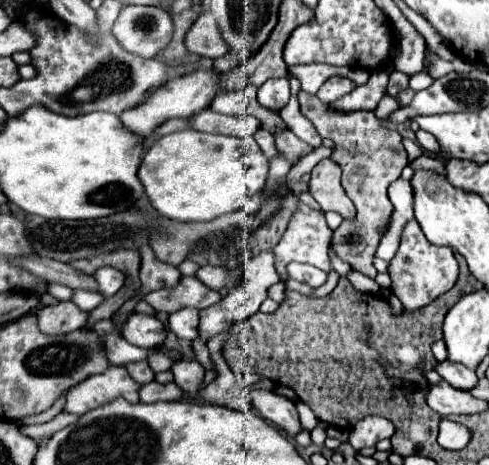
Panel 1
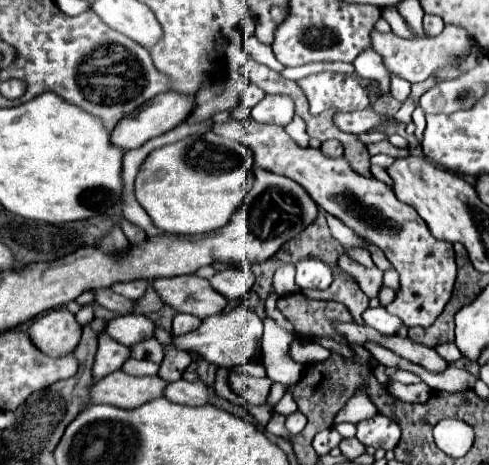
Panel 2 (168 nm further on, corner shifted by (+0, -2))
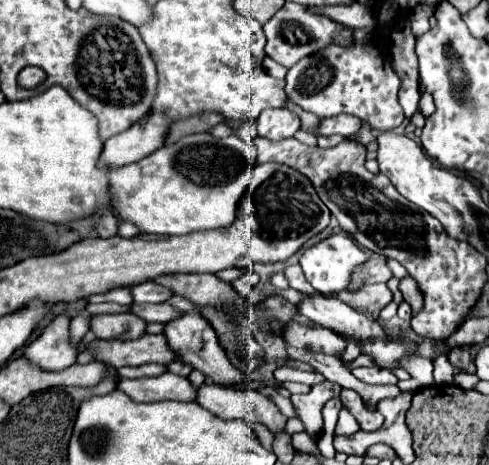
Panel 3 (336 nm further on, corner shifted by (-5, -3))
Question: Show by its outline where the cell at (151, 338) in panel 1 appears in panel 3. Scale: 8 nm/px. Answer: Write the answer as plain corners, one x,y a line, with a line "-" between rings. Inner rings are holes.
98,314
98,316
88,316
90,318
90,330
96,334
96,338
102,340
112,340
112,338
122,338
122,340
134,340
136,336
144,334
146,322
140,320
136,314

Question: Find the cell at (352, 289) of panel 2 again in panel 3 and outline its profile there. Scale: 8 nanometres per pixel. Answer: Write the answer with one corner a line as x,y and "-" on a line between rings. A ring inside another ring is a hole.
372,252
372,254
370,254
370,260
354,272
354,284
352,284
352,288
358,290
358,288
364,286
364,284
388,282
388,278
390,278
388,274
392,274
392,272
390,272
390,268
386,266
386,262
388,262
388,258
384,258
382,254

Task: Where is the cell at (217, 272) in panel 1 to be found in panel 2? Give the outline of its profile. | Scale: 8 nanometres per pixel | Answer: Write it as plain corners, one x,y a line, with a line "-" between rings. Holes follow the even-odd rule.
229,267
223,271
217,271
209,283
215,291
219,291
225,299
241,299
247,289
253,287
253,273
239,267

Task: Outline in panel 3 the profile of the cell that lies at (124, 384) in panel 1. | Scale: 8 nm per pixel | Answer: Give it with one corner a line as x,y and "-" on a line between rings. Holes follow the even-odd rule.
164,372
154,378
138,378
138,380
120,378
118,388
136,402
158,402
158,400
194,402
198,392
198,388
192,386
188,378
176,376
172,372

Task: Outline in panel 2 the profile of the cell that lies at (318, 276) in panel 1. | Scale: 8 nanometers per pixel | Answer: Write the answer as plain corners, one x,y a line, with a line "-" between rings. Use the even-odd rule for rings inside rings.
303,259
297,263
295,281
301,289
327,289
333,281
331,269
319,259

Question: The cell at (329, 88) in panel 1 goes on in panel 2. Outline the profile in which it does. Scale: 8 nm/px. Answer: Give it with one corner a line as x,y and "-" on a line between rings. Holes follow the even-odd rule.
319,73
309,75
297,83
309,99
311,115
319,115
329,107
339,111
361,111
369,105
367,91
359,77

